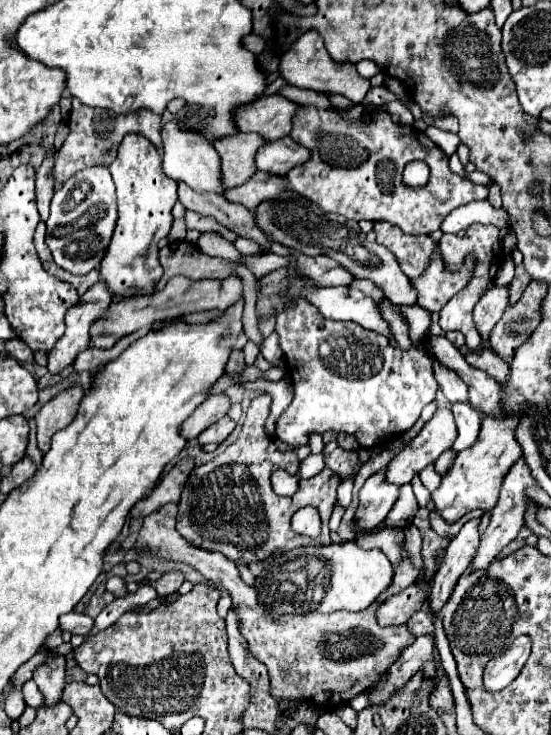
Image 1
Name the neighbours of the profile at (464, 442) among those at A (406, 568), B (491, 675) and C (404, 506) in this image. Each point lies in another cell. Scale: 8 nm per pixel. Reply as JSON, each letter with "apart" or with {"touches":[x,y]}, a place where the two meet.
{"A":"apart","B":"apart","C":"apart"}

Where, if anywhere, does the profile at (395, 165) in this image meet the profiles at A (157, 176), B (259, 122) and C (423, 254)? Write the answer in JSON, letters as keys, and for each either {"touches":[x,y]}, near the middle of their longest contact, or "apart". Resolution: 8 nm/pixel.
{"A":"apart","B":{"touches":[293,120]},"C":{"touches":[400,229]}}

